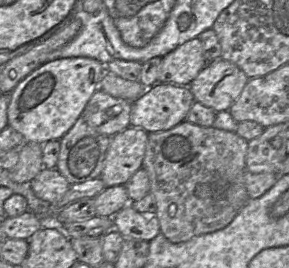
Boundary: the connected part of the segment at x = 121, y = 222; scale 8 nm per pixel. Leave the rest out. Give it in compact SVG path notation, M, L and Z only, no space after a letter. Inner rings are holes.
M131 204L126 205L112 218L114 229L127 239L150 242L161 232L159 220L155 213L140 213Z

